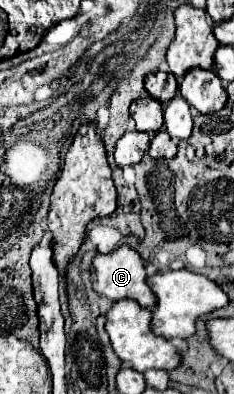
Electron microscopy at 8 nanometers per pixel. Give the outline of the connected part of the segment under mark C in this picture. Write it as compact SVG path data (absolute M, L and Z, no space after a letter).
M119 246L117 250L109 254L95 254L91 282L93 282L93 290L101 296L107 296L109 300L131 298L139 302L143 308L153 308L155 304L155 294L147 286L147 274L145 274L143 260L131 246Z

